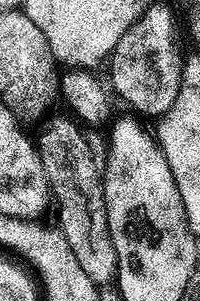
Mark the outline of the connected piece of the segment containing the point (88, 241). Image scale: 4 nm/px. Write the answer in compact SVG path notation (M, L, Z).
M52 115L40 124L41 132L35 135L35 146L39 161L43 161L43 173L47 173L49 194L55 207L57 203L56 226L63 233L67 245L71 245L75 261L79 261L83 273L87 273L93 283L114 282L117 278L117 258L115 245L109 236L105 188L99 163L97 167L93 147L85 140L86 132L72 118L69 120L61 115Z

